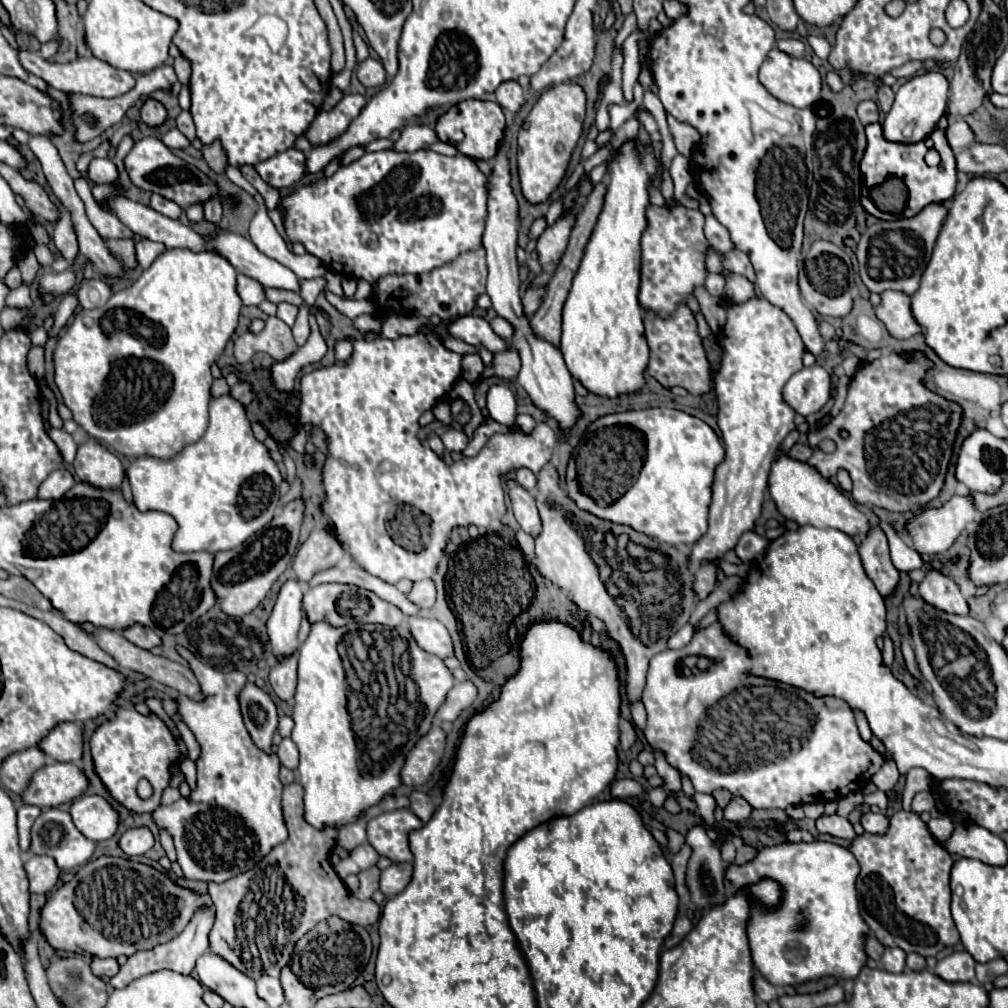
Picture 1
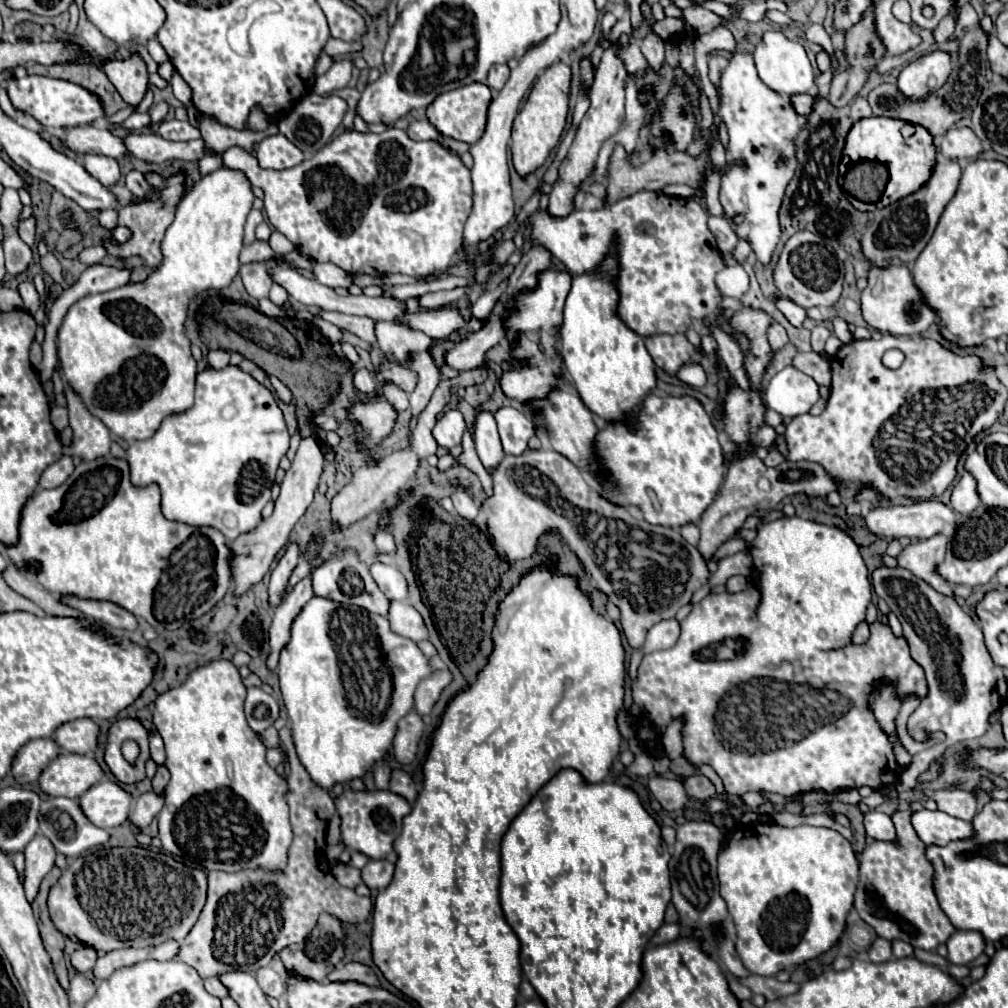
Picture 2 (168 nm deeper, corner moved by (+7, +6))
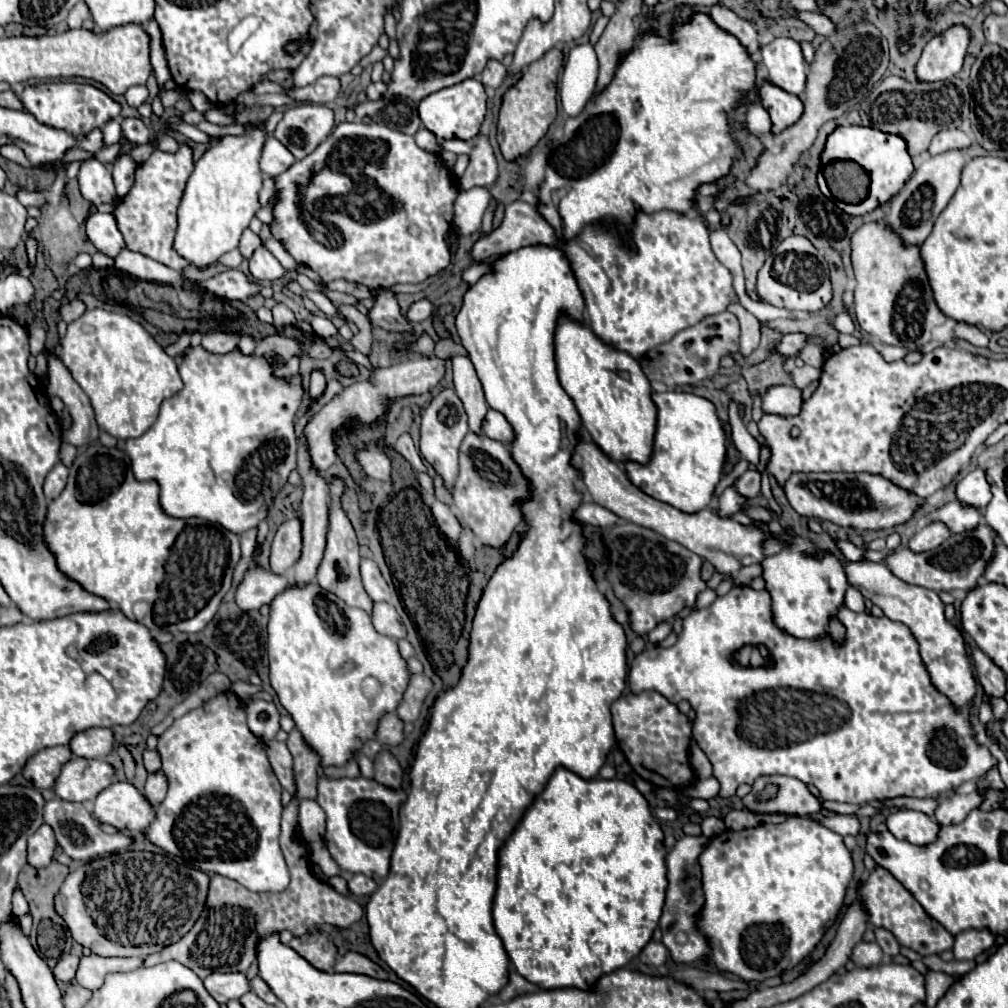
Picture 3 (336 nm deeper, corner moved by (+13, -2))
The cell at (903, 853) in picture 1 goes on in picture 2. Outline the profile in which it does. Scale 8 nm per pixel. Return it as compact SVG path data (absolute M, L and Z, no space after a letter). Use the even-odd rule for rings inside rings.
M896 811L892 821L896 825L898 841L874 841L860 855L860 881L854 893L854 907L862 921L866 921L884 939L902 939L912 947L936 951L956 931L950 919L938 905L932 887L932 863L924 855L924 843L910 823L912 811Z

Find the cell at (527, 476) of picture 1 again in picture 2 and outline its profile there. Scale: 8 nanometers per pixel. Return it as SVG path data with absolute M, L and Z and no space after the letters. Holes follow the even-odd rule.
M502 407L496 411L498 433L502 447L510 455L520 455L528 447L528 439L536 435L536 425L516 407Z

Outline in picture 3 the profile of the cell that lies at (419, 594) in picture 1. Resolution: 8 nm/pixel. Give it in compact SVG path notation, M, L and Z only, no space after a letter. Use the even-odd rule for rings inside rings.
M364 559L360 563L360 571L362 571L364 589L372 597L372 601L388 601L390 589L386 587L386 581L382 579L382 573L378 571L378 565L372 559Z

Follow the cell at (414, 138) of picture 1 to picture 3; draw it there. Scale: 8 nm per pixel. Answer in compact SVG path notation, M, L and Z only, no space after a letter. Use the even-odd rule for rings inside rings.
M420 127L418 133L414 135L414 139L416 139L418 147L422 147L422 149L426 149L426 151L432 151L432 153L438 153L438 151L440 151L438 139L436 139L430 131L426 131L426 127Z

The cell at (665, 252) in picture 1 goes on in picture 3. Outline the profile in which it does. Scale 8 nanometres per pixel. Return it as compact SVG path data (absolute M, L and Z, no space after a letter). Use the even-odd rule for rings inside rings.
M695 199L690 213L666 209L656 213L638 211L632 227L624 231L598 221L586 225L574 239L562 241L534 205L514 201L506 205L500 229L494 229L490 237L480 237L472 249L472 257L482 261L490 255L502 255L538 243L558 247L570 261L584 295L584 305L588 301L586 319L592 331L616 349L640 357L648 349L668 343L678 331L694 327L706 315L726 311L732 301L738 301L732 275L712 253L708 229L698 214ZM628 239L634 239L634 243L628 243Z

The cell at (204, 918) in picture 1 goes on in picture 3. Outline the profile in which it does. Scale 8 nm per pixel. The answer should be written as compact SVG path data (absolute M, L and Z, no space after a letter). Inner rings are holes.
M88 955L80 959L80 967L76 973L76 981L90 989L96 991L98 987L102 987L104 977L108 973L116 973L116 971L132 971L142 967L142 959L140 957L128 957L128 959L120 959L120 957L98 957L98 955Z

